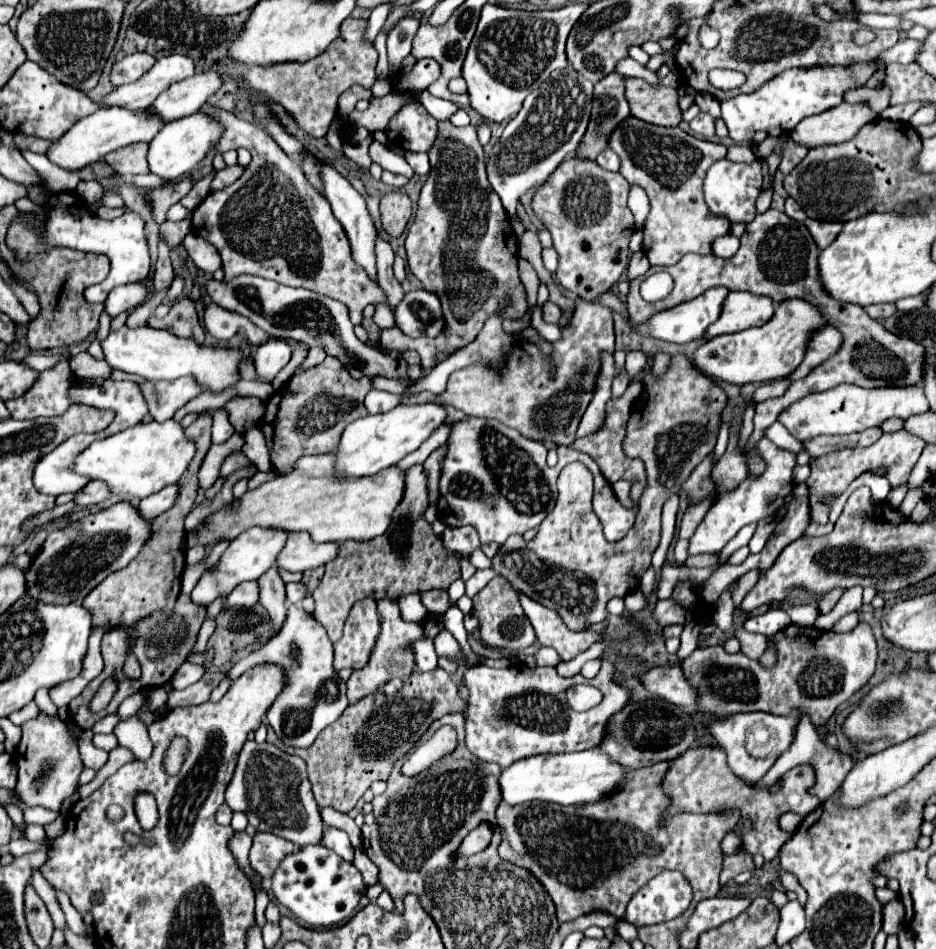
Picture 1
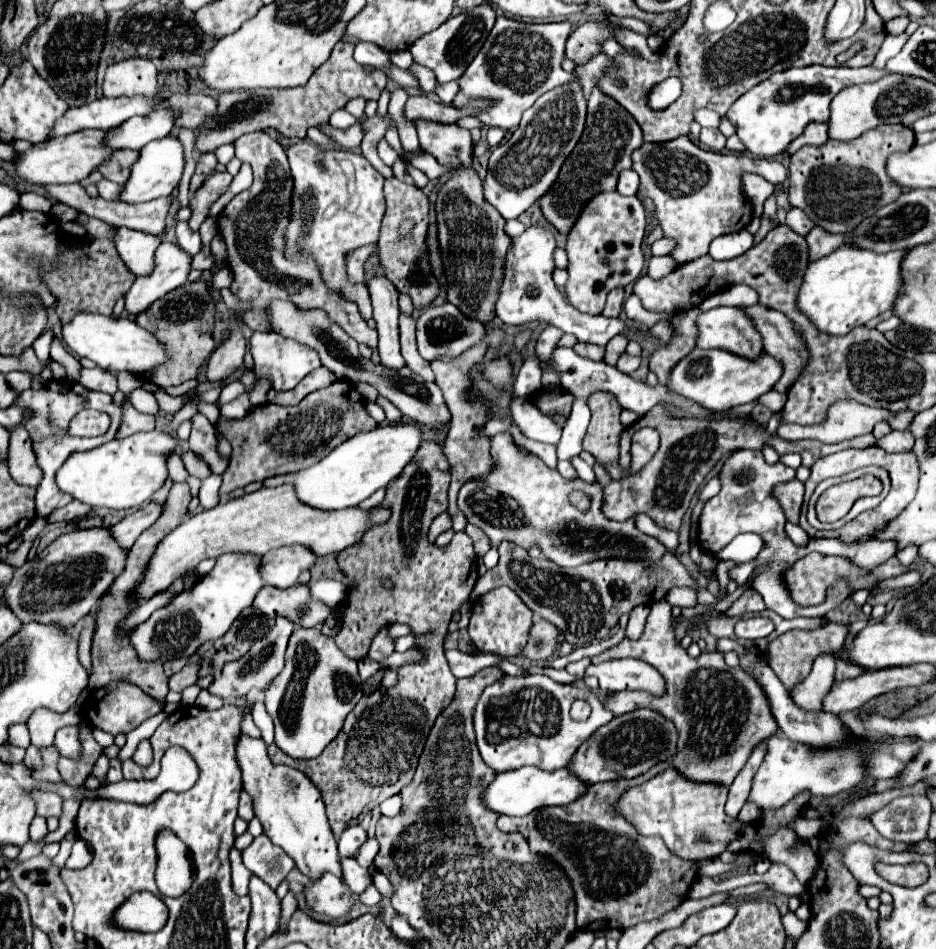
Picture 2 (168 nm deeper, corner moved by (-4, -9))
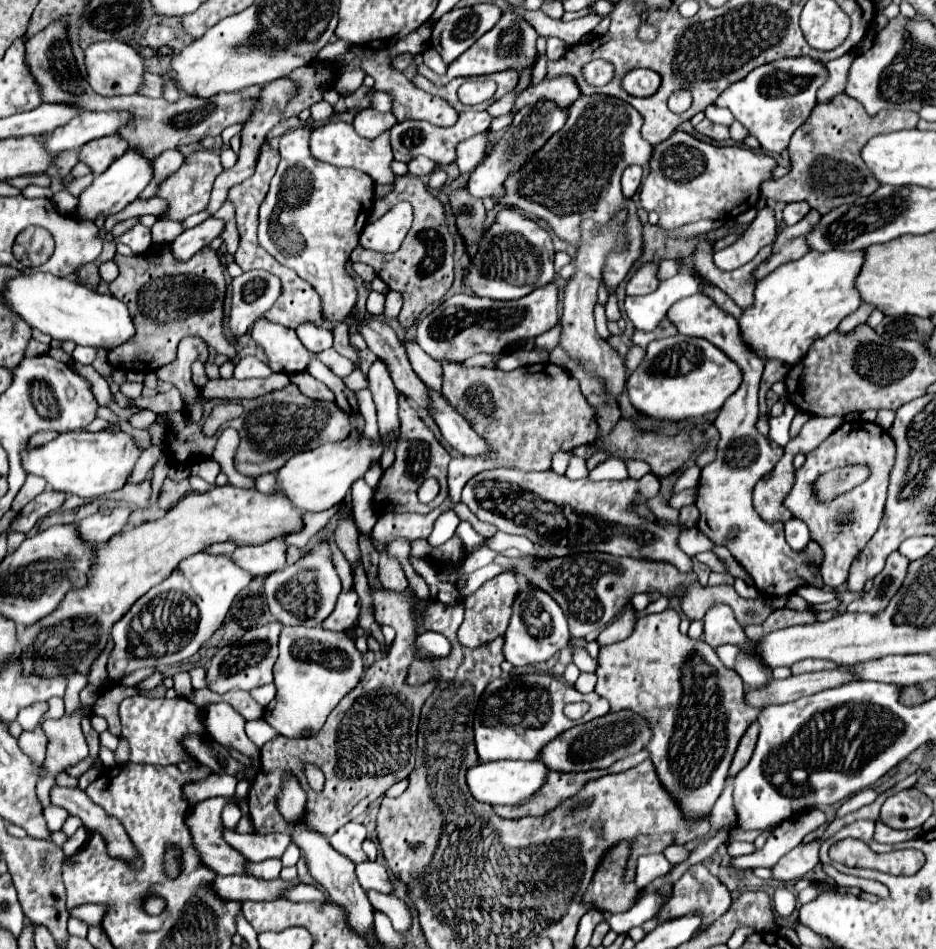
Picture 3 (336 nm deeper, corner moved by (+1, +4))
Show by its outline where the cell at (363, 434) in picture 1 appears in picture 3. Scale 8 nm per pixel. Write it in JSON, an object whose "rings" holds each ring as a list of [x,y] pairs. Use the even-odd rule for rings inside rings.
{"rings":[[[364,433],[350,435],[338,443],[324,443],[322,447],[302,451],[294,457],[290,457],[280,469],[278,469],[278,487],[284,491],[284,495],[292,501],[292,505],[298,511],[304,513],[316,513],[334,507],[336,503],[344,501],[348,495],[352,483],[356,479],[362,479],[366,471],[372,467],[372,463],[380,463],[382,453],[386,445],[390,445],[394,439],[392,433],[386,437],[378,433],[378,439],[370,439]]]}

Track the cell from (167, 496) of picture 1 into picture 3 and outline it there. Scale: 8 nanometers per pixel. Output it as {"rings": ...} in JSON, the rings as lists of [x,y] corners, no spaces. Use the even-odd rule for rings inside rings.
{"rings":[[[118,507],[118,509],[108,509],[108,511],[100,511],[96,515],[90,515],[86,519],[82,519],[78,523],[78,529],[82,533],[82,537],[90,543],[108,543],[116,533],[120,533],[124,529],[124,525],[130,519],[130,509],[126,507]]]}

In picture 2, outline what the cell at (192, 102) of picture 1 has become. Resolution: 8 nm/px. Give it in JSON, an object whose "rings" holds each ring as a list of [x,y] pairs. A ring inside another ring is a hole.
{"rings":[[[155,110],[147,116],[133,116],[125,120],[121,126],[111,128],[103,136],[103,144],[113,150],[129,148],[139,150],[145,144],[165,138],[175,124],[175,112],[167,110]]]}

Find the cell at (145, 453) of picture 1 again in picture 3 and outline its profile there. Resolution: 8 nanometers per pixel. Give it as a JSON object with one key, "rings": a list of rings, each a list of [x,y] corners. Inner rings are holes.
{"rings":[[[68,431],[58,435],[46,447],[24,449],[22,465],[26,473],[44,477],[50,489],[74,493],[78,497],[100,497],[118,491],[128,483],[128,477],[140,455],[140,445],[124,431]]]}

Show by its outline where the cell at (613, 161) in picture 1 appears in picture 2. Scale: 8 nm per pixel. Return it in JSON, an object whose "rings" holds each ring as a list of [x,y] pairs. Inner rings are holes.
{"rings":[[[627,170],[621,172],[619,176],[619,184],[617,184],[617,192],[623,196],[635,196],[639,190],[639,176],[635,170]]]}

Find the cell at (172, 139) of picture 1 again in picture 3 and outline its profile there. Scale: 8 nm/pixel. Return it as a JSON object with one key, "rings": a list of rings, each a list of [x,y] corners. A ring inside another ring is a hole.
{"rings":[[[130,147],[102,175],[98,175],[88,189],[82,191],[82,195],[78,197],[80,203],[78,203],[76,217],[94,221],[96,215],[100,215],[100,213],[114,215],[114,213],[122,211],[126,205],[130,205],[144,191],[144,187],[152,181],[152,177],[154,177],[154,163],[150,159],[146,159],[146,155],[142,151]]]}

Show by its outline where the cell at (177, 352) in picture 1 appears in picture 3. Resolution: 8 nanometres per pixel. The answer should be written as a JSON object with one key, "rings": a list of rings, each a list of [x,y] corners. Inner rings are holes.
{"rings":[[[50,273],[22,275],[8,281],[4,289],[4,303],[26,323],[30,323],[30,327],[48,333],[58,341],[74,341],[76,345],[110,351],[134,337],[134,323],[122,301],[112,295],[90,291],[78,281],[54,277]]]}

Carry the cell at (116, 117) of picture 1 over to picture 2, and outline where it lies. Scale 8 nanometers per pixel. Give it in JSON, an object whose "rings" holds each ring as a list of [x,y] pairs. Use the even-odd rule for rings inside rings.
{"rings":[[[75,132],[71,136],[61,136],[55,140],[45,140],[39,144],[33,144],[27,152],[15,156],[15,172],[17,178],[35,184],[35,186],[49,186],[49,184],[71,184],[71,182],[81,182],[95,170],[107,156],[113,152],[111,148],[103,146],[103,132]]]}

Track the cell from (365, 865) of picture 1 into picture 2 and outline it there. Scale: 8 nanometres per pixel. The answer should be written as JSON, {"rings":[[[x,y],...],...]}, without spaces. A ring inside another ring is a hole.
{"rings":[[[371,886],[371,888],[367,888],[367,892],[363,892],[363,894],[359,896],[359,900],[361,900],[363,904],[367,904],[367,906],[375,906],[375,904],[381,902],[381,894],[379,894],[379,890],[377,890],[375,886]]]}

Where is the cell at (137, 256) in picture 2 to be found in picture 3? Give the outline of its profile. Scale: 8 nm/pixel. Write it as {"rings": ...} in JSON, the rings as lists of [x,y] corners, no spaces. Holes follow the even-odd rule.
{"rings":[[[134,225],[132,229],[128,229],[124,235],[114,237],[114,243],[124,243],[128,245],[136,255],[142,255],[150,249],[152,237],[150,237],[150,229],[144,225]]]}

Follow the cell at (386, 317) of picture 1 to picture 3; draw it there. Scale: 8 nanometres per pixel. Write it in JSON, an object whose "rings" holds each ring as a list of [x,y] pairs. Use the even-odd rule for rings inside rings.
{"rings":[[[308,119],[302,127],[292,129],[288,133],[282,135],[280,139],[280,165],[276,175],[272,177],[270,183],[270,191],[264,199],[264,203],[260,205],[260,227],[258,227],[258,241],[260,245],[284,267],[294,269],[302,279],[306,279],[320,295],[322,299],[322,313],[326,319],[338,321],[336,333],[334,333],[334,349],[352,359],[354,367],[360,369],[360,361],[358,361],[358,351],[354,351],[350,347],[350,343],[342,343],[346,339],[346,331],[344,325],[340,325],[340,321],[356,307],[358,301],[358,289],[356,289],[356,281],[348,271],[348,261],[350,261],[350,253],[356,249],[358,245],[358,237],[364,229],[364,225],[368,223],[368,215],[374,203],[374,179],[370,179],[370,175],[366,175],[364,171],[358,169],[340,169],[322,161],[316,161],[310,151],[308,151],[308,139],[310,139],[310,131],[312,131],[312,119]]]}

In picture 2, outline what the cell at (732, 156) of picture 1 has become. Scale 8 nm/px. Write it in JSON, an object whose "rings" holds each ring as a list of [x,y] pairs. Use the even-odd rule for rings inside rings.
{"rings":[[[747,174],[743,178],[745,182],[745,188],[747,188],[747,194],[751,198],[751,204],[755,208],[755,216],[759,218],[763,214],[763,202],[775,192],[775,186],[771,186],[769,182],[765,182],[761,176],[757,174]]]}

